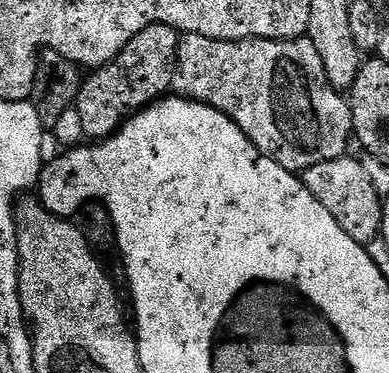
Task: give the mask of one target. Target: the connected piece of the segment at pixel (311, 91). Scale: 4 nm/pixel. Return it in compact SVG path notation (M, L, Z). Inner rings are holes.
M187 32L178 42L178 61L174 67L174 83L172 88L177 95L185 99L195 100L196 102L207 104L216 110L220 110L240 128L244 135L265 156L271 156L276 163L295 174L301 174L306 169L316 166L320 162L332 162L336 158L347 155L349 148L346 147L349 146L350 140L352 144L354 119L350 113L350 101L343 93L338 92L330 85L328 74L324 74L324 62L320 58L320 54L316 54L316 46L308 38L300 40L213 40L212 38L204 38L200 34Z

